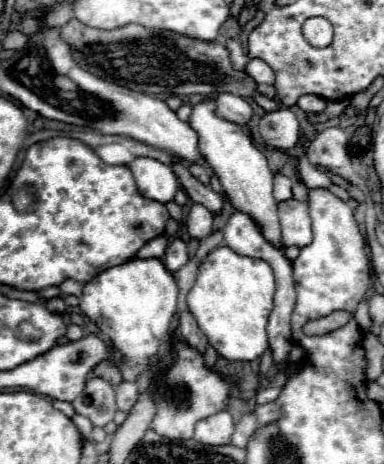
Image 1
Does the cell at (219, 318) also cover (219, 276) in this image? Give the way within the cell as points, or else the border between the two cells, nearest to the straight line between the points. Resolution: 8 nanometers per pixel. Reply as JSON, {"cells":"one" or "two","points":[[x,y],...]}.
{"cells":"one","points":[[228,298]]}

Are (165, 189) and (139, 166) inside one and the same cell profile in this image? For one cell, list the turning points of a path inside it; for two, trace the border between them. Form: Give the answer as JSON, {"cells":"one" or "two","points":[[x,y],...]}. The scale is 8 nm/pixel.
{"cells":"one","points":[[166,179]]}

